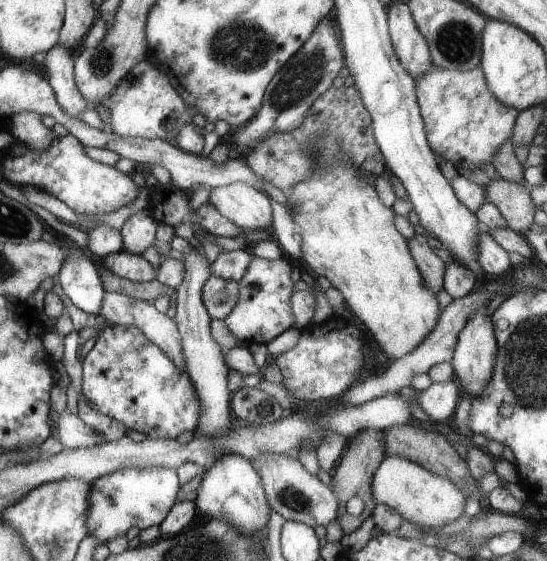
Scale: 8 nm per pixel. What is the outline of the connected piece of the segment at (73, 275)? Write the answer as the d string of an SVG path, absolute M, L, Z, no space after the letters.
M59 232L55 236L58 244L70 252L58 273L58 280L80 311L93 318L107 294L97 272L97 262L90 255L84 255L82 248L70 237Z

